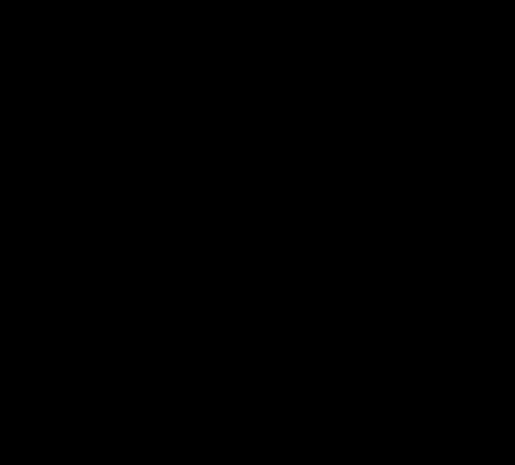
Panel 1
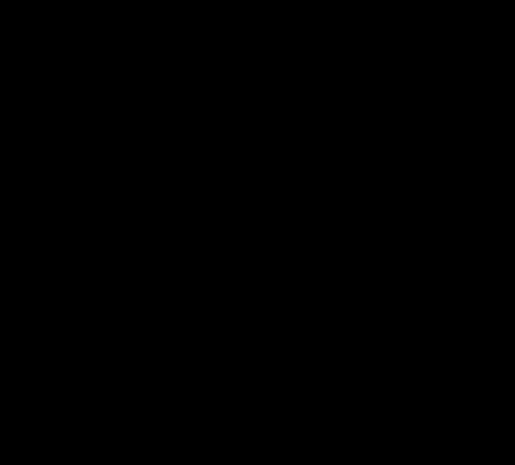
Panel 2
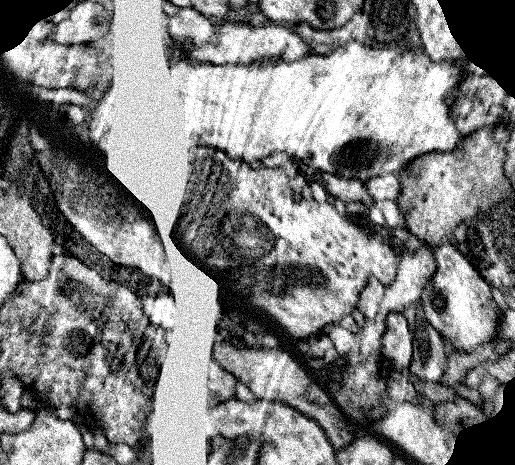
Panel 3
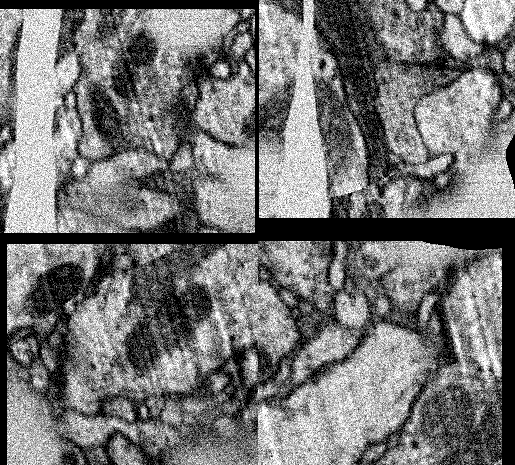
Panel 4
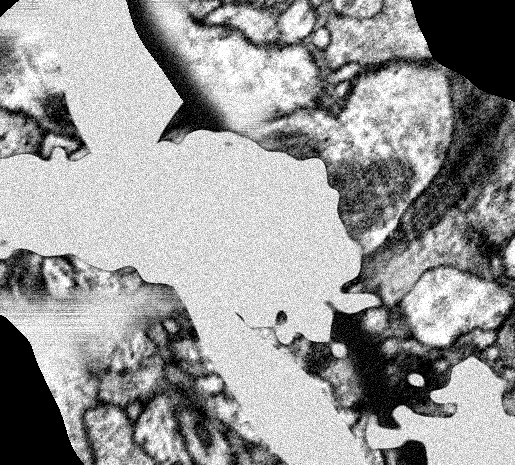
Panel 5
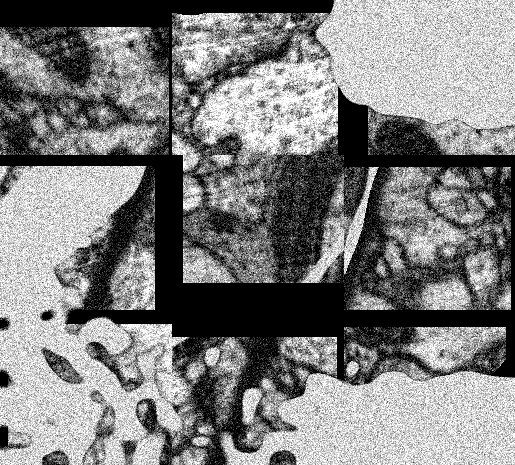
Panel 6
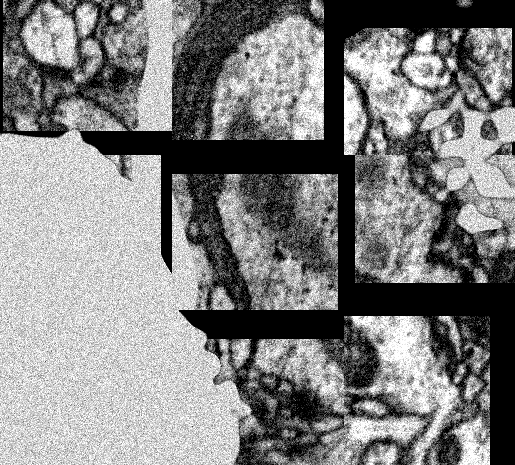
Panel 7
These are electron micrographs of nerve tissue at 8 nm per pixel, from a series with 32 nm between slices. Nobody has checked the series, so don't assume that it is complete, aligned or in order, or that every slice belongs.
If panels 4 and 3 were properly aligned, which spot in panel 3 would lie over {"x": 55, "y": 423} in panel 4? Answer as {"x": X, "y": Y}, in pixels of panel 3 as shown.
{"x": 419, "y": 262}

